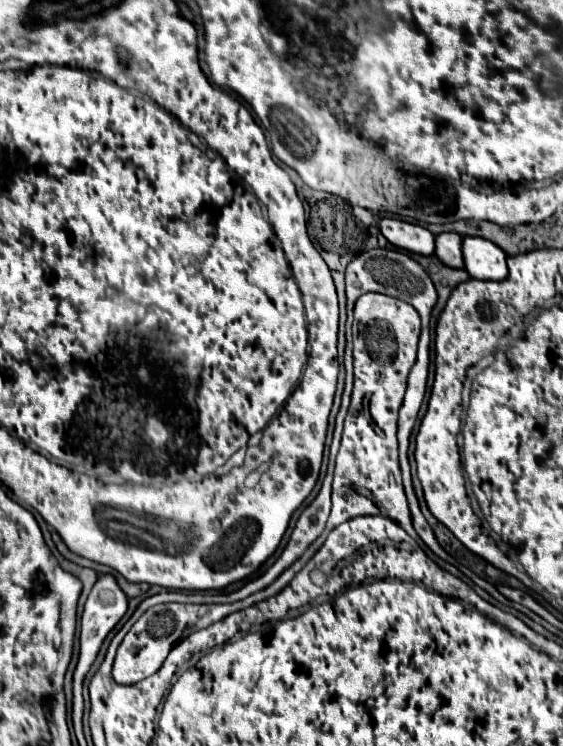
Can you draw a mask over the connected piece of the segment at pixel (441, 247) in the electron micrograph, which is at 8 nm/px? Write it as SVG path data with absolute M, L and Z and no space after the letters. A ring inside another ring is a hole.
M443 232L435 236L435 256L451 268L463 268L463 252L461 252L463 236L457 232Z

